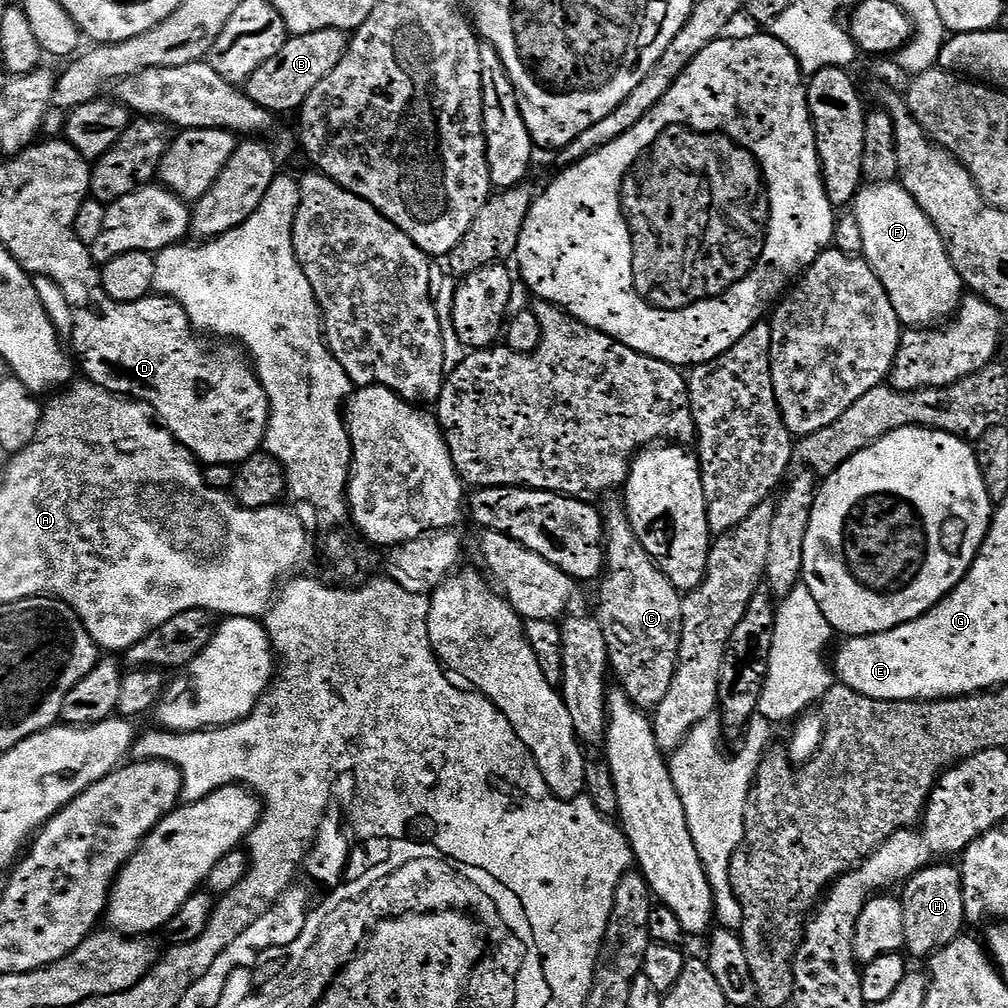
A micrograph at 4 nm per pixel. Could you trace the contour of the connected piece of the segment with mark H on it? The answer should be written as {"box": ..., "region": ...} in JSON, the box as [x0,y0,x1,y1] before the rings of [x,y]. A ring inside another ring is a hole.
{"box":[903,862,966,957],"region":[[[933,862],[927,868],[913,874],[903,885],[904,943],[907,951],[916,956],[931,957],[946,948],[961,935],[960,927],[966,924],[964,891],[960,881],[960,869],[948,862]]]}

